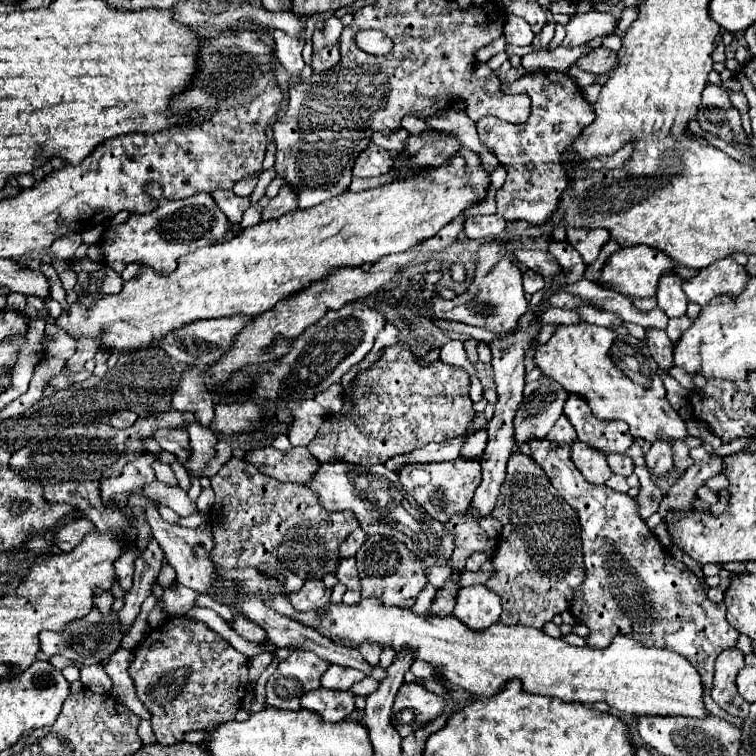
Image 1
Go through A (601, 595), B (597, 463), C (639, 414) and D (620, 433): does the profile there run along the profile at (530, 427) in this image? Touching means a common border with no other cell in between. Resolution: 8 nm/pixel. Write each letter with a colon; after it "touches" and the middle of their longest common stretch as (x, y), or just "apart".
A: touches (537, 438)
B: apart
C: touches (557, 382)
D: touches (563, 404)

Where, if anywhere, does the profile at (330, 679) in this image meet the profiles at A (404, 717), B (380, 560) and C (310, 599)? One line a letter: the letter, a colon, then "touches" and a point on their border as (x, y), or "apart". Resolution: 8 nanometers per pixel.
A: apart
B: apart
C: apart

